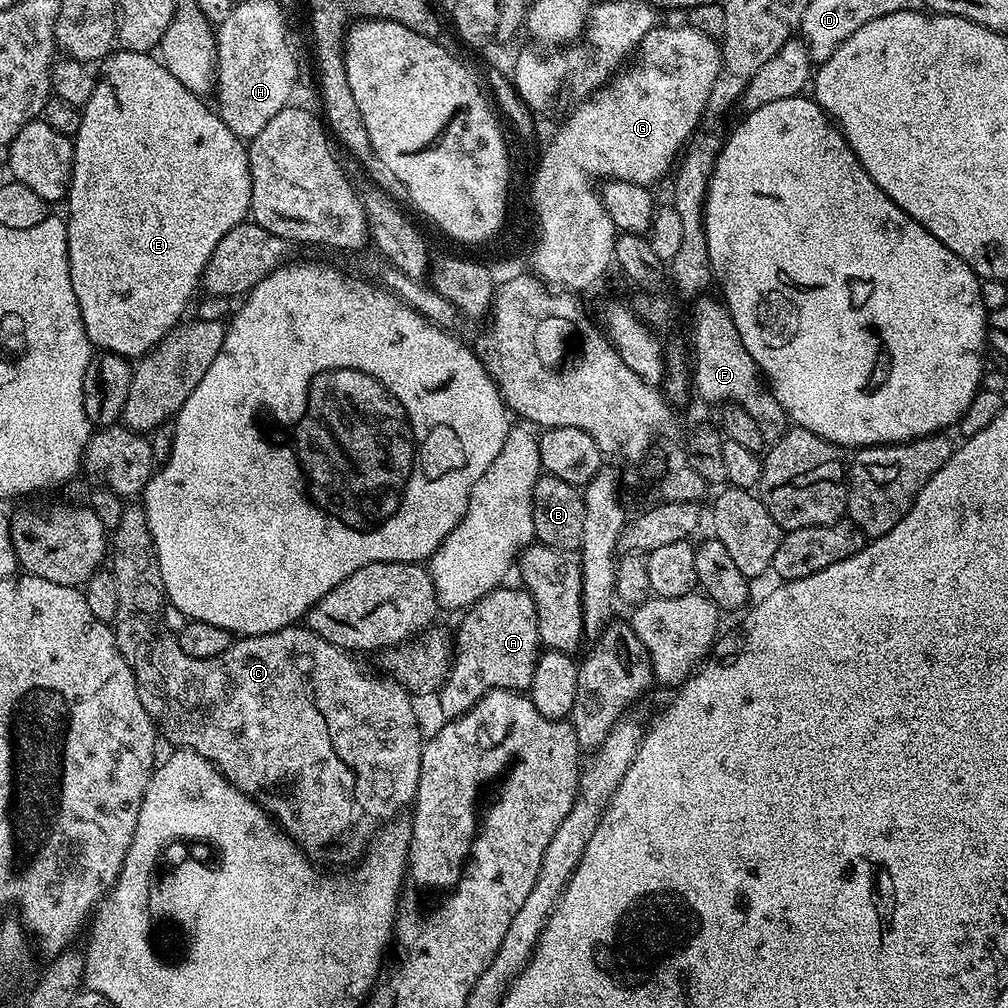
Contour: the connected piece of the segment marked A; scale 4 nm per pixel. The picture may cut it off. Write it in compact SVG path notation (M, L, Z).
M501 586L493 589L479 601L480 613L476 616L476 664L484 675L484 688L511 688L513 690L528 690L532 687L534 666L540 657L542 645L538 634L538 614L534 606L534 598L523 587L507 588Z

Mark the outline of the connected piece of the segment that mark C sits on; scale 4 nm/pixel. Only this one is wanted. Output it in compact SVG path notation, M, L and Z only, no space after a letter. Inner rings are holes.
M134 503L124 507L118 526L110 536L110 571L118 586L114 631L118 650L122 650L122 658L126 658L136 679L138 698L142 706L146 706L146 714L150 714L157 733L163 739L165 736L173 749L197 752L210 761L235 788L255 800L284 832L300 836L308 848L316 848L316 856L324 856L324 844L336 848L340 840L348 840L352 828L372 828L372 824L376 824L380 816L388 816L396 804L415 801L424 744L422 736L420 740L420 720L412 705L413 693L397 680L380 674L371 676L353 653L326 642L326 638L314 634L307 626L236 638L221 656L190 658L186 650L182 650L177 633L164 624L166 597L156 547L144 509ZM324 700L348 700L348 732L352 732L352 736L356 736L356 724L360 724L360 768L368 764L368 784L364 784L364 788L376 788L376 796L364 792L364 800L368 800L368 812L364 812L364 816L360 816L360 808L356 808L356 800L352 800L352 776L348 776L348 768L344 768L344 764L332 756L332 748L328 748L328 724L324 724L324 716L320 716L320 712L328 708Z

